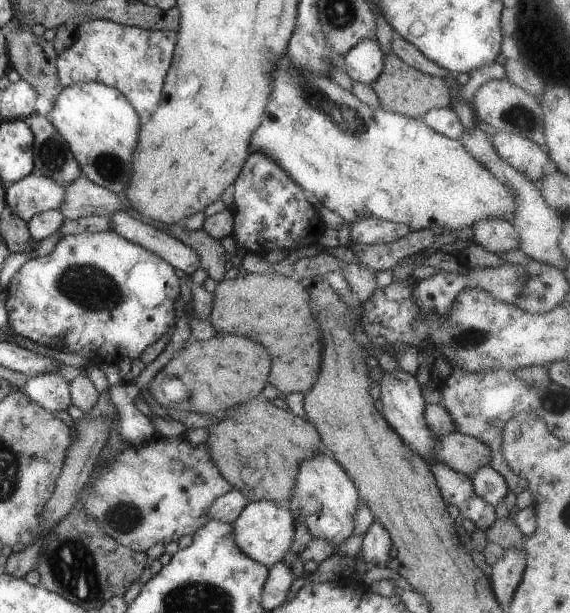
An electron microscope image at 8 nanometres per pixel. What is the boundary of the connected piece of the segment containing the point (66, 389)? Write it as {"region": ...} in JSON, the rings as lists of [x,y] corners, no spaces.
{"region":[[[46,373],[29,377],[22,392],[38,406],[51,413],[67,410],[70,400],[70,384],[60,374]]]}

